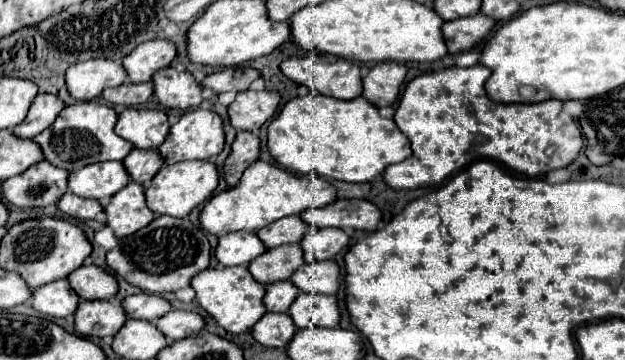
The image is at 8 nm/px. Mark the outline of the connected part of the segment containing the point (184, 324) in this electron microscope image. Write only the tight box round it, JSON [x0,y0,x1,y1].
[155,310,205,340]

